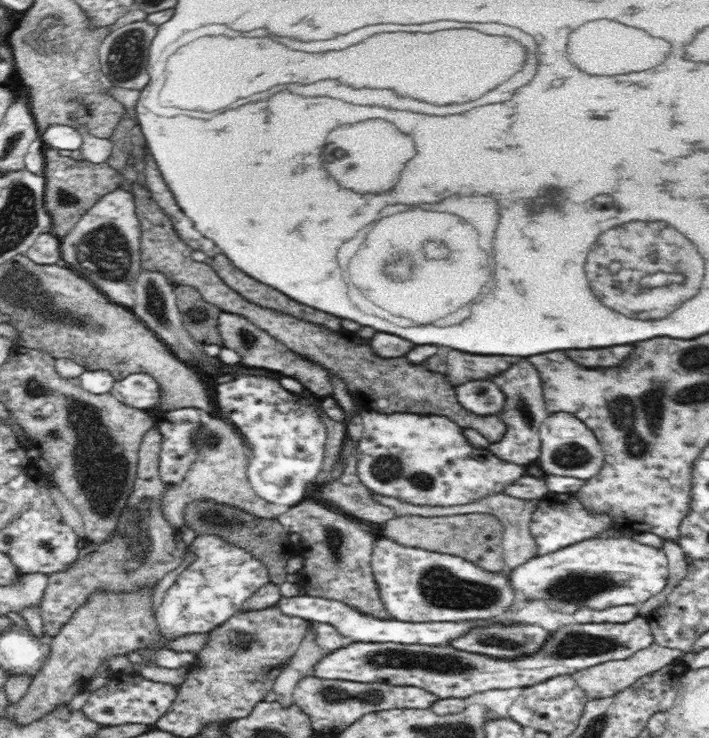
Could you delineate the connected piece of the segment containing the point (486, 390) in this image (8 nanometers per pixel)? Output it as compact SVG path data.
M474 380L456 388L458 400L462 408L476 412L476 414L496 414L502 412L504 394L500 388L486 380Z

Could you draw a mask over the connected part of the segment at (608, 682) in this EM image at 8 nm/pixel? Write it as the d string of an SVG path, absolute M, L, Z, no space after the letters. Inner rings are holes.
M652 644L648 648L638 650L636 654L632 654L628 660L610 660L606 664L600 664L596 668L586 668L584 672L574 672L572 678L578 682L578 686L586 692L588 700L606 700L606 698L614 698L618 694L622 694L622 690L630 688L636 680L650 676L654 672L660 672L662 668L682 660L686 656L684 650L676 650L676 648L662 648L658 644Z

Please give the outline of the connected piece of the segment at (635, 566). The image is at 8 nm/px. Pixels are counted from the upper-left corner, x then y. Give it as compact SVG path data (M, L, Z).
M620 532L616 538L598 536L552 554L536 556L534 560L512 568L504 578L518 598L526 598L526 602L542 600L556 612L574 614L580 608L608 610L646 602L664 590L668 574L668 556L664 550L636 542L630 532Z

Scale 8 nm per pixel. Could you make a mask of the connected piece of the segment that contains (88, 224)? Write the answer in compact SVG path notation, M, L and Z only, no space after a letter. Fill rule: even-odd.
M118 188L116 192L100 198L80 218L70 234L60 238L62 264L100 290L112 304L132 310L136 306L132 298L132 290L136 290L134 280L142 270L142 236L144 230L140 228L140 218L136 218L134 196Z

